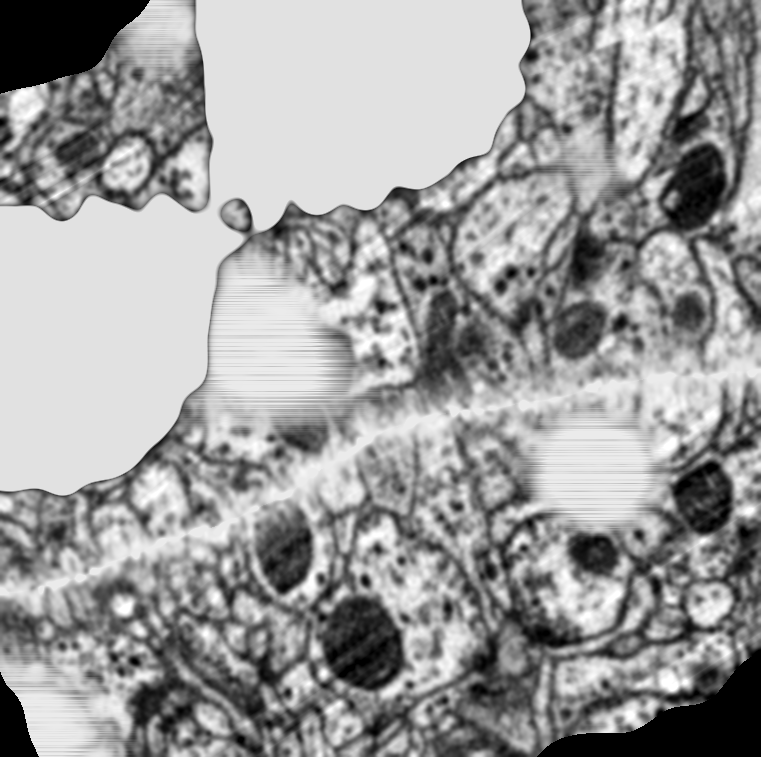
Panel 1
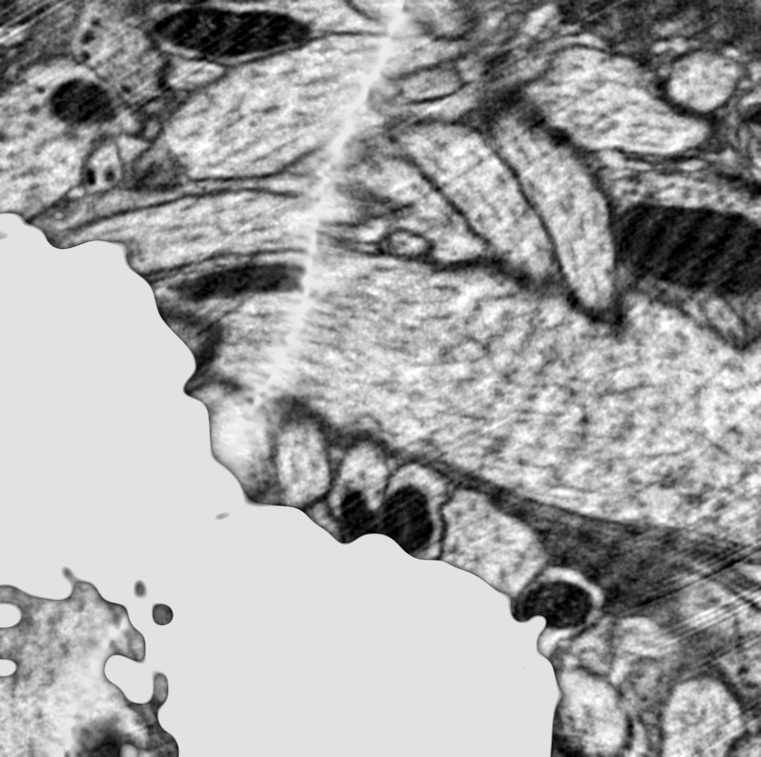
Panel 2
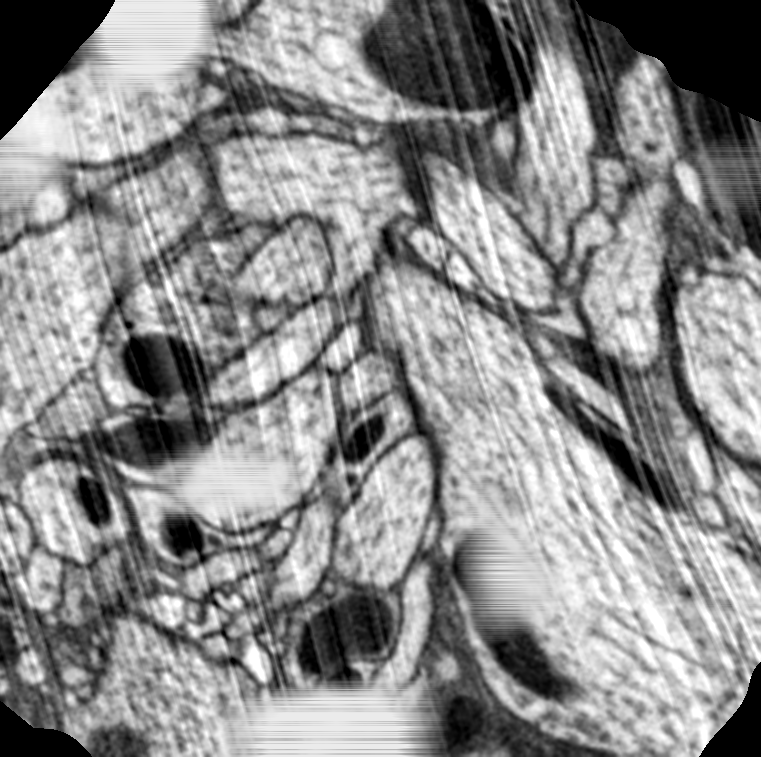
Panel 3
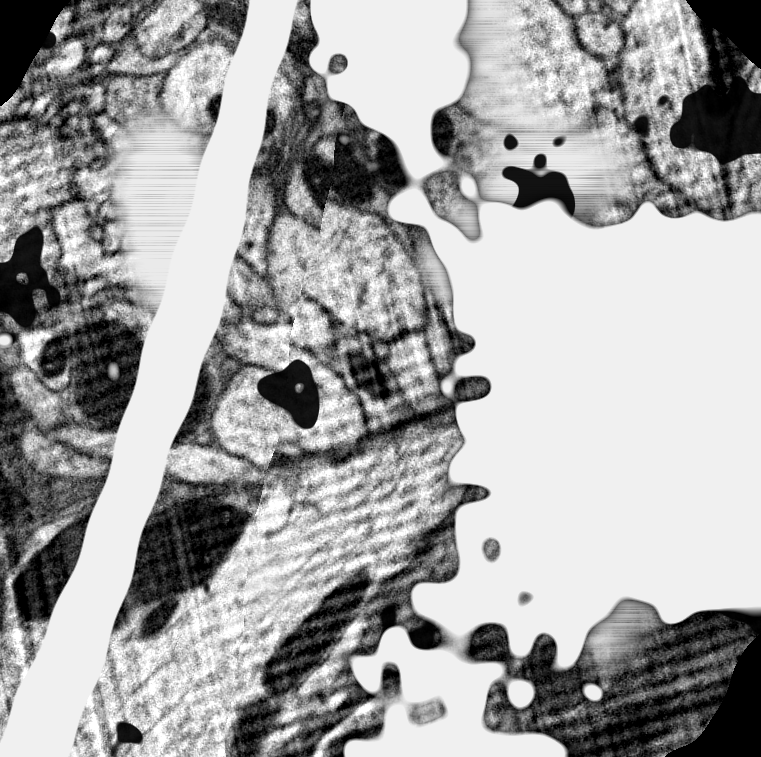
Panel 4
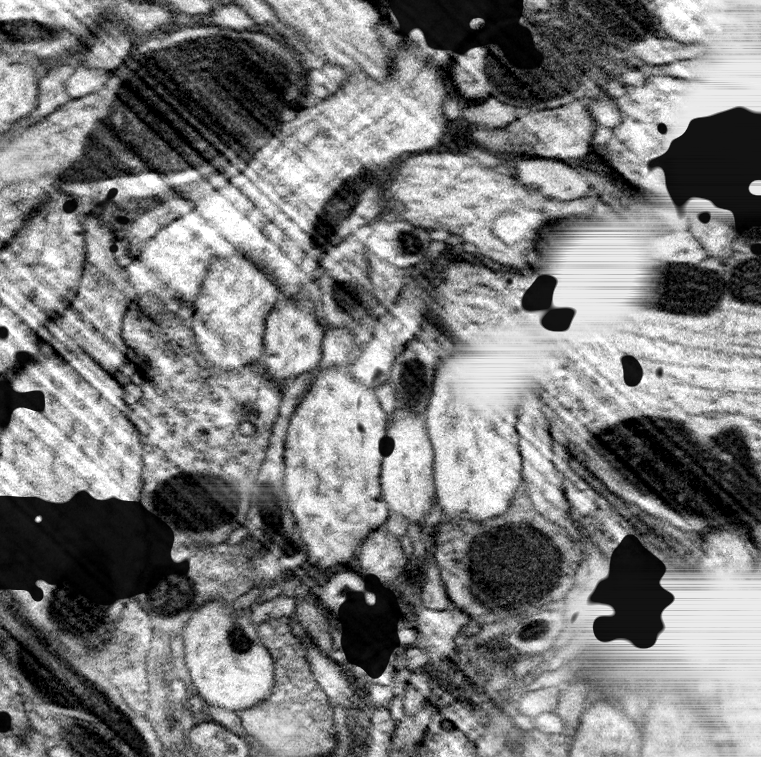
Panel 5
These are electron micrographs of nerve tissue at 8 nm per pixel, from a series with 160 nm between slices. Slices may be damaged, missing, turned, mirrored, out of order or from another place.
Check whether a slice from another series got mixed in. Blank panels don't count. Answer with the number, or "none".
1

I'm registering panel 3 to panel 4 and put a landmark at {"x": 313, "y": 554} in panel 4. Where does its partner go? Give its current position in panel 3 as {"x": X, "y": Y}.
{"x": 547, "y": 460}

